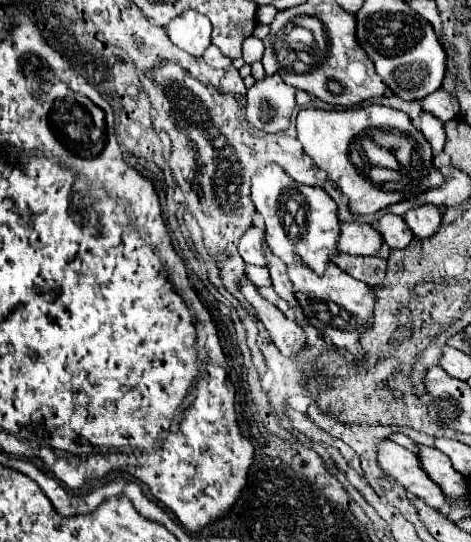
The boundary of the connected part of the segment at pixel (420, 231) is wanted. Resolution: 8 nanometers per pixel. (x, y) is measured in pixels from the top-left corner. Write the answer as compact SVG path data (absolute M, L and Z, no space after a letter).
M419 204L407 210L403 216L407 226L413 230L417 238L427 238L429 234L435 234L439 224L441 224L441 212L433 204Z

